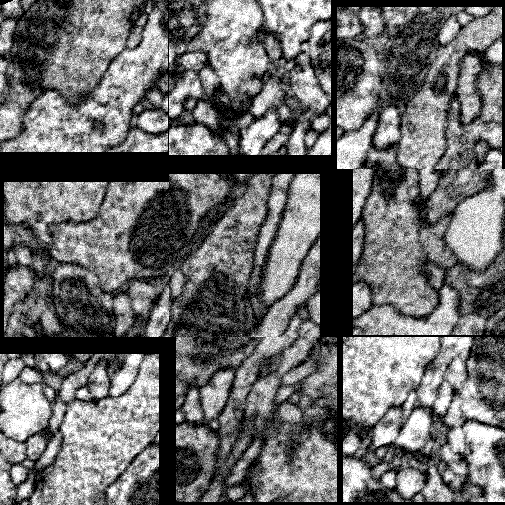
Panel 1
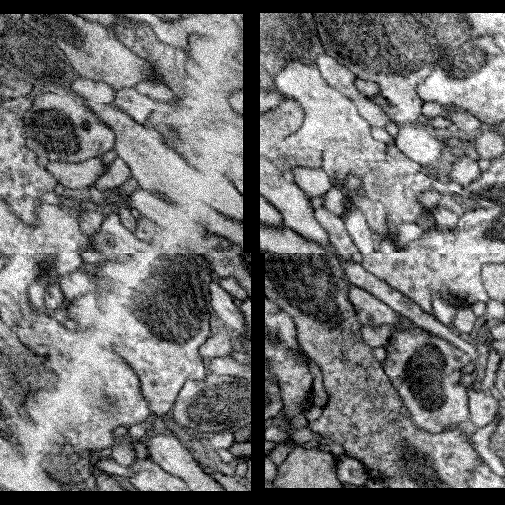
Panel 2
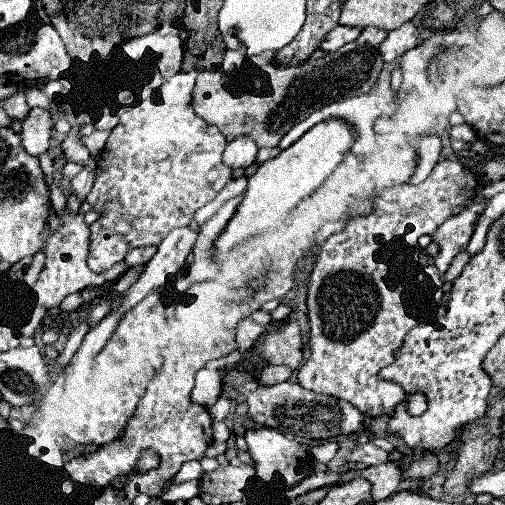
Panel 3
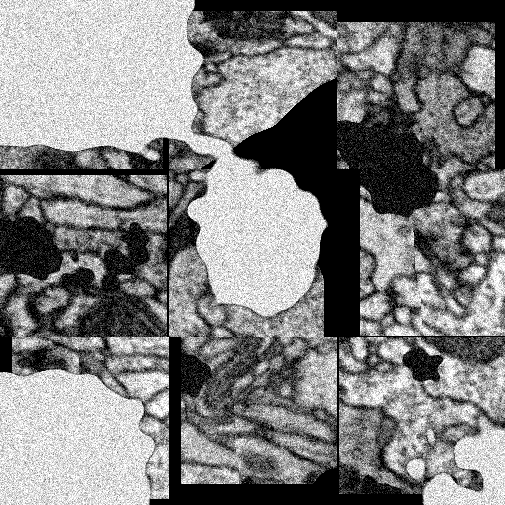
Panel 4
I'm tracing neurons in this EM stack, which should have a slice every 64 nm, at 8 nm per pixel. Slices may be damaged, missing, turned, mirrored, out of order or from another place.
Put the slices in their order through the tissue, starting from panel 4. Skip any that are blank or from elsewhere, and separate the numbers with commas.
4, 2, 1, 3

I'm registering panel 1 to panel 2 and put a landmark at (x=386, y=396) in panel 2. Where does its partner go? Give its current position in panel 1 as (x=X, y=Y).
(x=118, y=459)

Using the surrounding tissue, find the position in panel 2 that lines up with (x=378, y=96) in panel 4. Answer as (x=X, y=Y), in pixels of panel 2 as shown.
(x=164, y=74)

